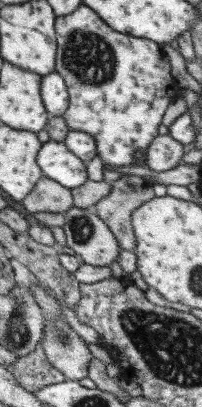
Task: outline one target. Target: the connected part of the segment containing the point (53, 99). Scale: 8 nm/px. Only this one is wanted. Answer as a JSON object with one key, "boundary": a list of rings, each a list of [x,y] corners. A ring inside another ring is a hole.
{"boundary":[[[56,71],[45,74],[39,84],[40,100],[49,117],[61,117],[68,107],[68,91],[64,79]]]}

